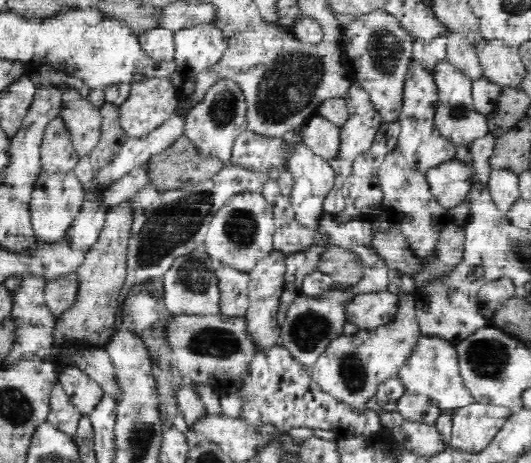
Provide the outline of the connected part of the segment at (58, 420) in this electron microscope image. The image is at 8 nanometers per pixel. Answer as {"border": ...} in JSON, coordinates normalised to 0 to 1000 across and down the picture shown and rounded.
{"border":[[[109,825],[104,827],[92,862],[94,892],[90,894],[89,909],[141,952],[153,898],[149,888],[130,873],[126,853],[121,849],[117,834]]]}

